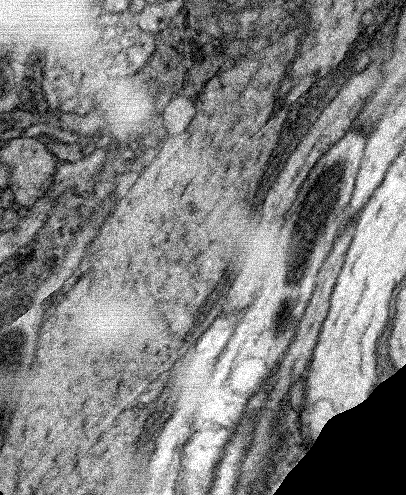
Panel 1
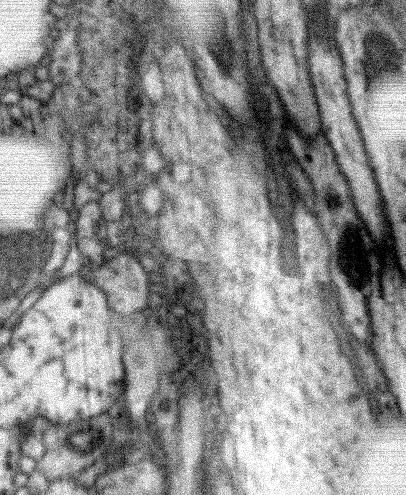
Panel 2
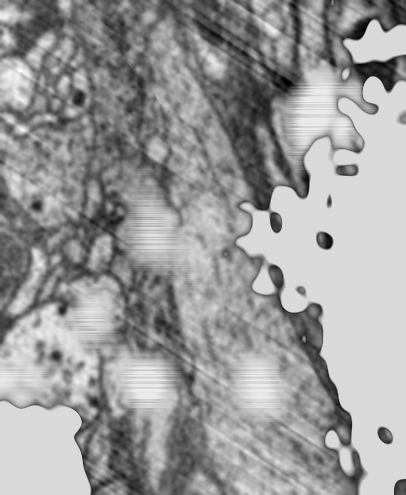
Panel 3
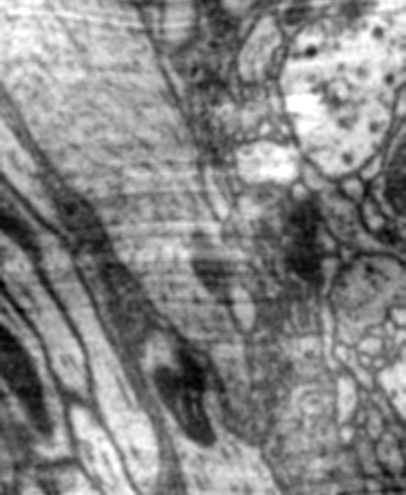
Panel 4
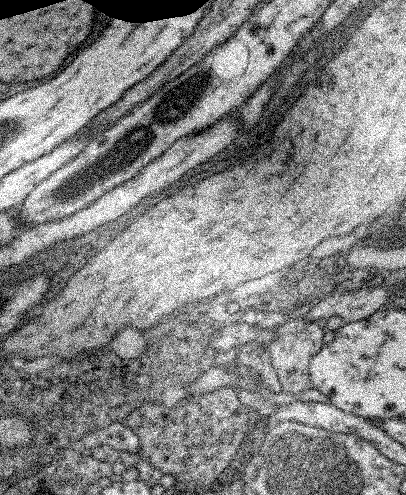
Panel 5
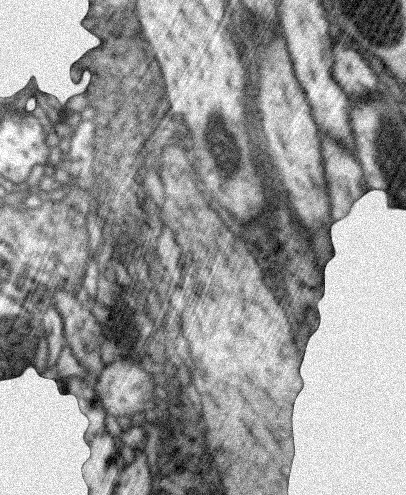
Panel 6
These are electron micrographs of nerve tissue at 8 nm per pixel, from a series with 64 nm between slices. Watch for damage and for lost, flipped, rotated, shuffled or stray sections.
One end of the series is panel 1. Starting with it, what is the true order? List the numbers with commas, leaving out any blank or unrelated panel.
1, 5, 3, 2, 6, 4

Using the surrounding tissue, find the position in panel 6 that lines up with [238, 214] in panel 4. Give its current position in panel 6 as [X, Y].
[165, 341]

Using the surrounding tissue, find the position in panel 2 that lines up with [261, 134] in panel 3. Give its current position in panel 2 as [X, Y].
[278, 150]

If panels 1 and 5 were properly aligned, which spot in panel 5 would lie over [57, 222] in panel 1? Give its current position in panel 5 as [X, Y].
[298, 300]

